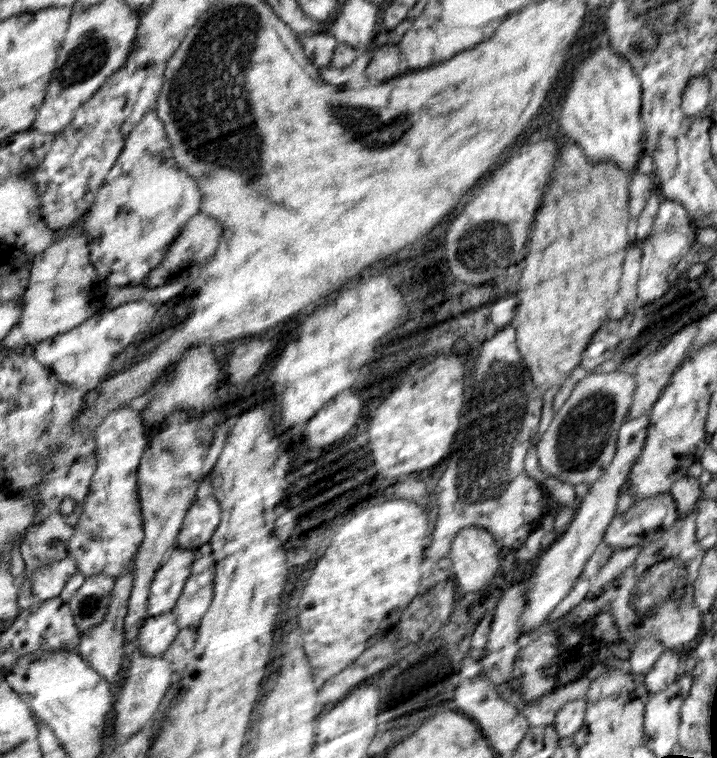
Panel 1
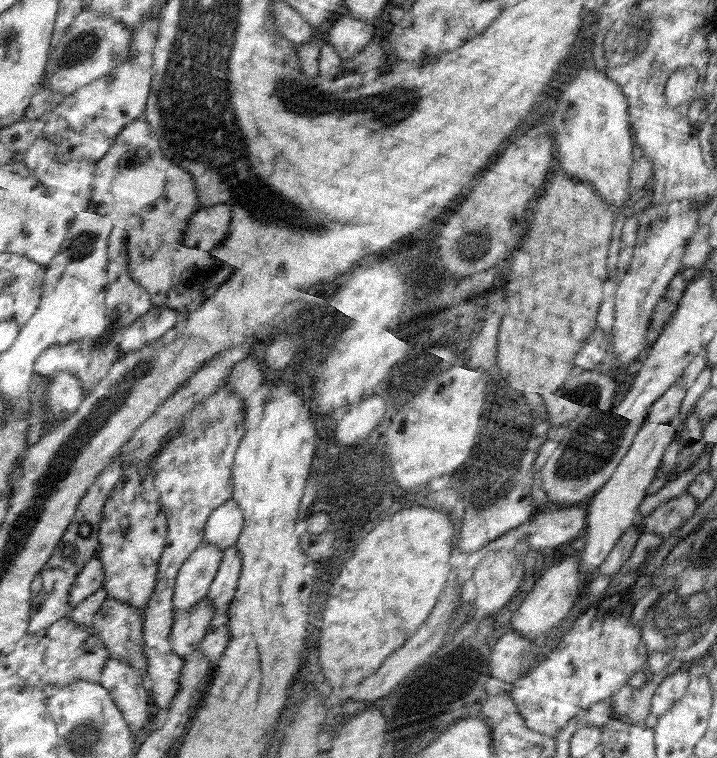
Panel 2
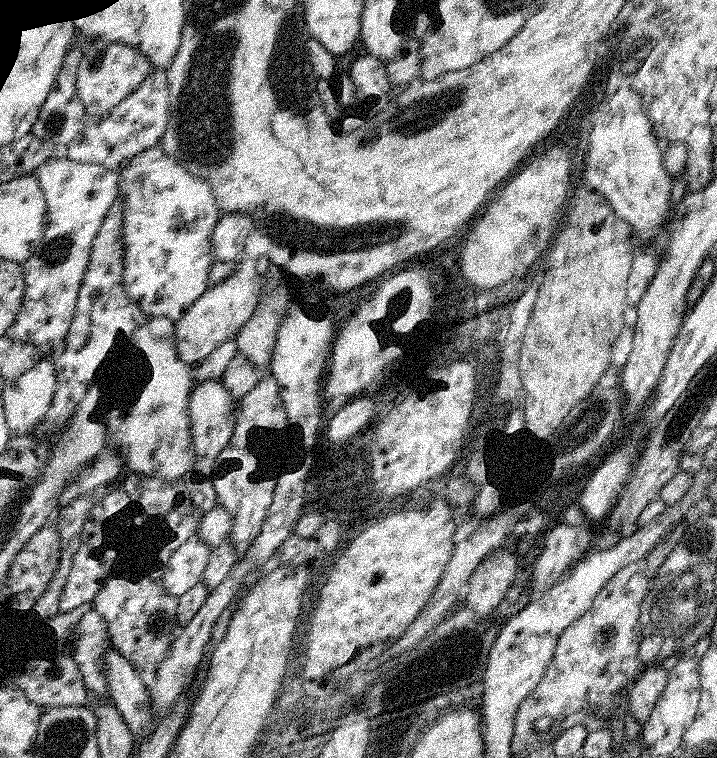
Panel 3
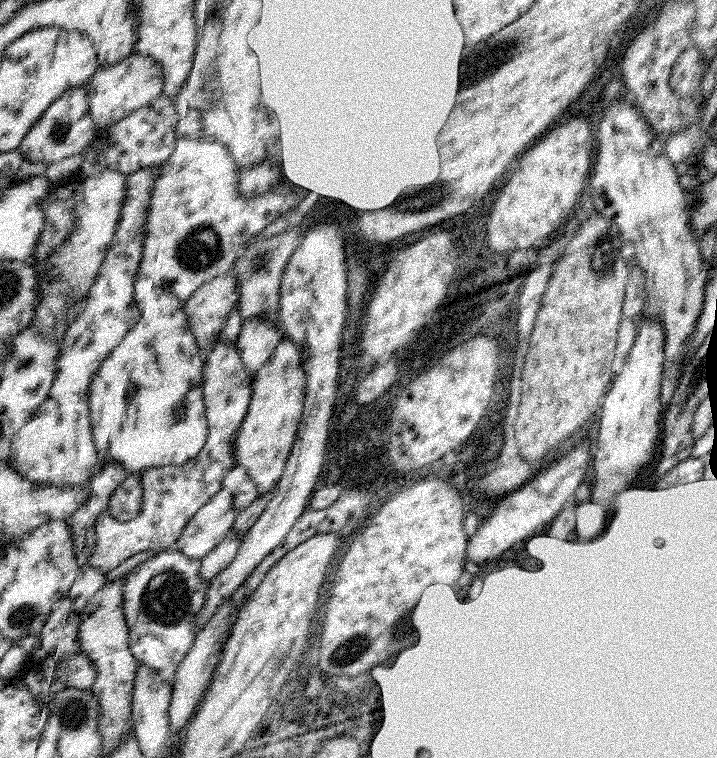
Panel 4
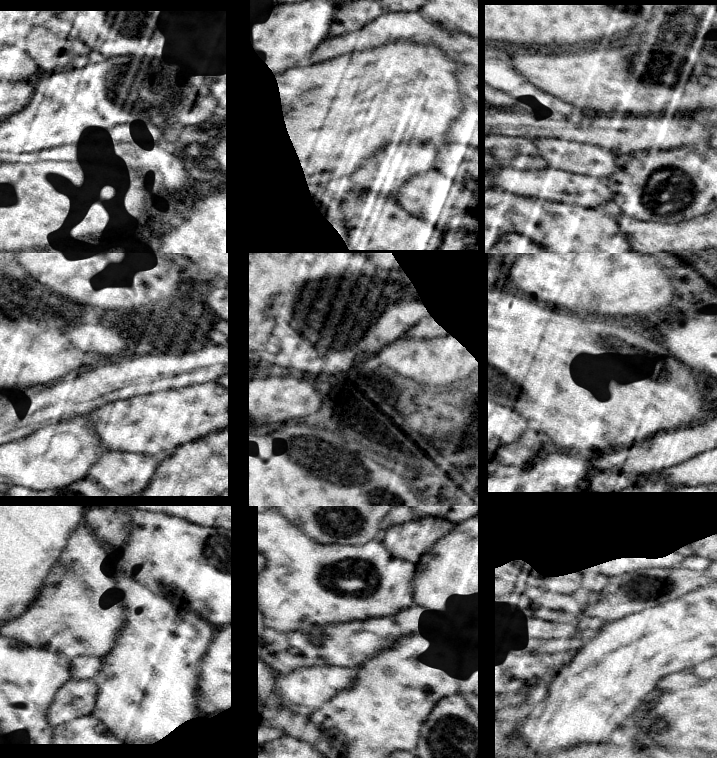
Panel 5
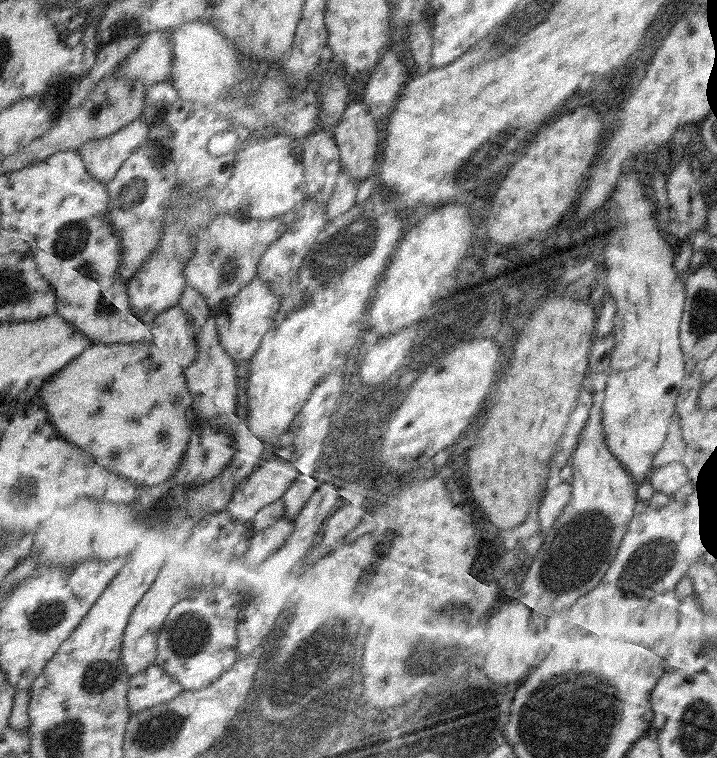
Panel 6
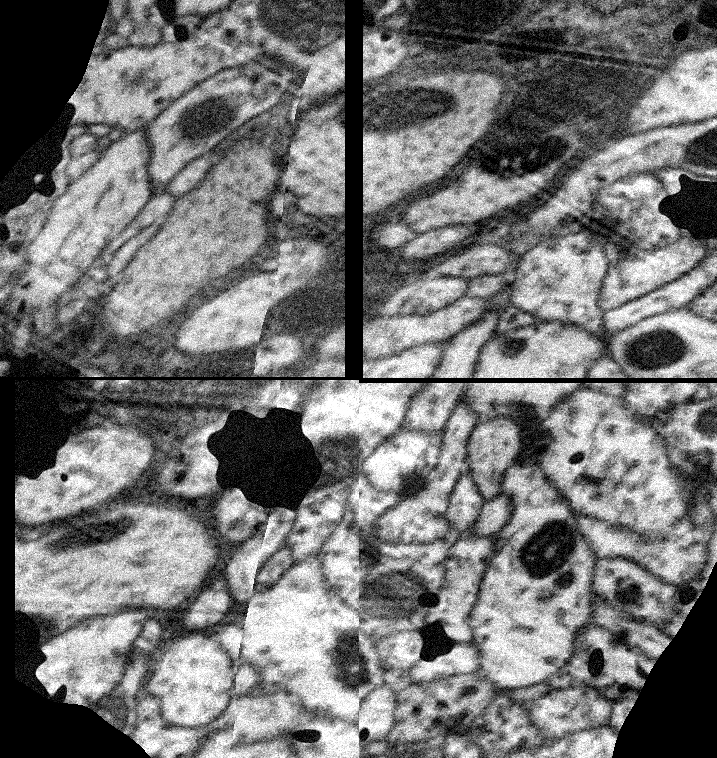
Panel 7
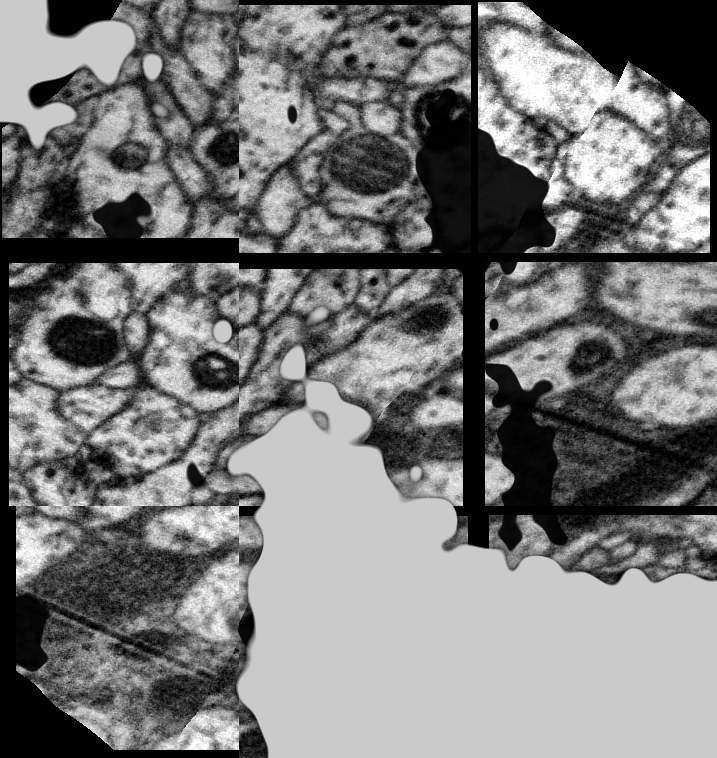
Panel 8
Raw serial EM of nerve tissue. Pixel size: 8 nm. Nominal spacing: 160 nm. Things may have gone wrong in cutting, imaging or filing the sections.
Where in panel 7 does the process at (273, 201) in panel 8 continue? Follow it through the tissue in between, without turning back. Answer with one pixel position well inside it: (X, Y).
(463, 503)

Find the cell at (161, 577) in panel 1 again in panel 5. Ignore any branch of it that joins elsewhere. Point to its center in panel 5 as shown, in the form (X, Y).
(589, 191)

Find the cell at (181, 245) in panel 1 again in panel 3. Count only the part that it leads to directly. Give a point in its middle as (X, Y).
(231, 237)

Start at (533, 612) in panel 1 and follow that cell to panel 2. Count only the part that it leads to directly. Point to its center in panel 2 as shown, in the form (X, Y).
(614, 509)

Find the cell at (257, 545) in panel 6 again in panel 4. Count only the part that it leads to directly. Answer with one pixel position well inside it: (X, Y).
(210, 567)

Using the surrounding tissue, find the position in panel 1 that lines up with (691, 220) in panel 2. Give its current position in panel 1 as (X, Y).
(707, 226)

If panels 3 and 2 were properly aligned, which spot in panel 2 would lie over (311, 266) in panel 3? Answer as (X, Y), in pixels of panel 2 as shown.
(301, 249)

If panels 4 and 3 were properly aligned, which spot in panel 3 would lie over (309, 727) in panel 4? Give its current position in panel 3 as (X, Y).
(312, 731)

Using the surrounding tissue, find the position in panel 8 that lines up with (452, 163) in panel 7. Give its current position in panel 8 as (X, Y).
(230, 550)

